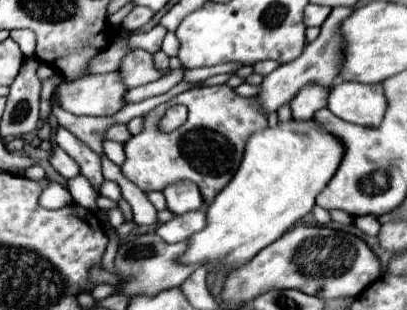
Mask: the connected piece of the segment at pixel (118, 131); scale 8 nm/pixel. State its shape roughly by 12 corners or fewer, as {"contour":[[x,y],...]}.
{"contour":[[116,124],[107,130],[104,141],[124,144],[131,134],[127,127]]}

